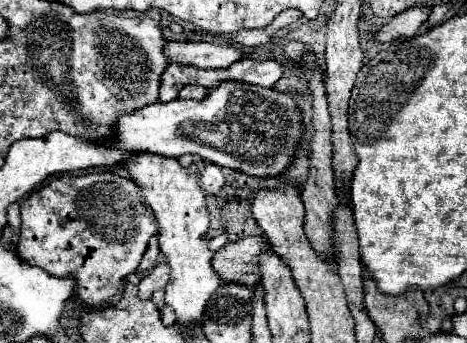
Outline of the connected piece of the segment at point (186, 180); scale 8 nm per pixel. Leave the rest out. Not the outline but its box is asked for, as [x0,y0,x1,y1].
[117,153,221,327]

